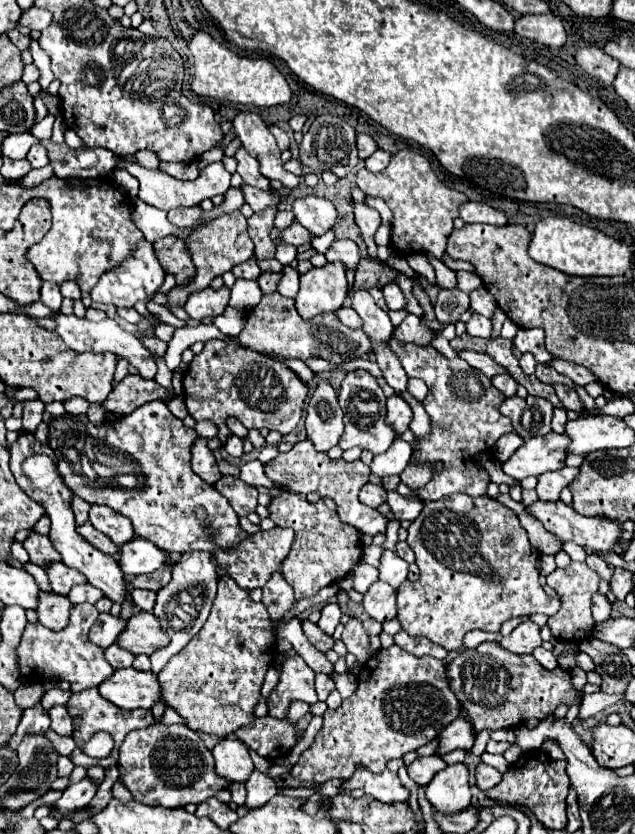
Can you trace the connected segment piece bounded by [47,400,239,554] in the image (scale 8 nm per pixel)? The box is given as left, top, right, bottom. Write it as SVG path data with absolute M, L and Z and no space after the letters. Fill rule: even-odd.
M155 400L131 416L111 418L99 426L91 422L83 424L55 418L49 422L47 444L55 450L57 470L63 476L67 488L89 504L105 504L127 516L133 522L135 534L139 538L151 540L155 546L175 554L185 554L191 550L207 550L215 554L217 550L227 548L227 544L235 544L235 540L239 540L239 518L229 502L191 470L191 446L197 438L197 432L177 420L163 400ZM105 442L119 442L119 448ZM121 476L127 476L127 484L121 482Z

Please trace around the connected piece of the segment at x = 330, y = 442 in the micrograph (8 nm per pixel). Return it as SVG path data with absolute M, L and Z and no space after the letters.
M319 382L309 398L307 418L305 418L307 438L317 450L327 452L337 446L343 434L343 410L339 408L337 394L329 382Z

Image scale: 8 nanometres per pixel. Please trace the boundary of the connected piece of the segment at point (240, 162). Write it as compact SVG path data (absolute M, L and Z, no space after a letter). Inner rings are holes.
M243 146L237 148L237 152L235 152L233 158L237 160L237 172L241 174L241 178L243 178L245 184L251 184L251 186L257 186L257 188L261 188L261 190L273 192L273 190L269 188L271 182L259 172L257 160L255 160Z

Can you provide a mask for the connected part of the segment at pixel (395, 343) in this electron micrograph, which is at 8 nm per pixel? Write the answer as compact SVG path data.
M391 336L387 344L397 354L407 376L421 378L429 386L429 396L425 398L423 406L431 418L433 430L427 436L417 436L417 446L413 448L411 458L415 458L415 462L443 464L441 472L433 472L431 480L413 492L429 500L441 500L453 492L463 492L469 496L487 494L491 478L485 468L477 468L477 456L491 452L503 434L513 432L511 420L499 412L499 406L505 400L503 392L499 392L491 380L483 376L483 372L477 372L461 358L447 360L433 348L401 342L395 336Z

